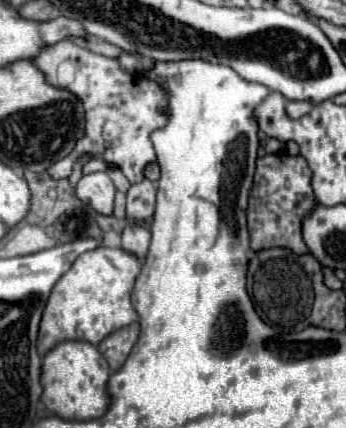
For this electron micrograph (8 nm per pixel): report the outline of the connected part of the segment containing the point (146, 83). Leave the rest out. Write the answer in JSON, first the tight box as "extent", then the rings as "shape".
{"extent":[34,40,168,184],"shape":[[[70,40],[58,42],[58,46],[50,46],[50,50],[42,50],[42,54],[34,58],[34,64],[46,74],[46,80],[52,86],[62,86],[72,94],[78,94],[86,106],[86,138],[78,142],[70,158],[56,162],[48,174],[56,180],[68,178],[72,164],[80,158],[80,154],[88,152],[94,158],[118,166],[132,184],[140,182],[144,178],[146,164],[156,160],[150,134],[168,124],[168,92],[144,74],[128,74],[122,70],[118,58],[94,54]]]}

